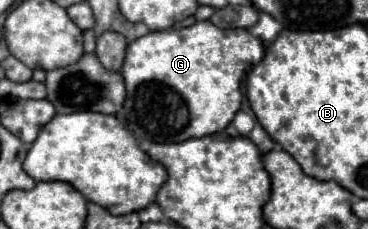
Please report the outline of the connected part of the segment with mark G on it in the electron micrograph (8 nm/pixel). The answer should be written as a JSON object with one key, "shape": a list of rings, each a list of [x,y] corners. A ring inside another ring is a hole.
{"shape":[[[195,22],[189,28],[149,32],[129,44],[123,64],[123,80],[127,86],[125,112],[139,118],[143,138],[151,142],[185,142],[225,130],[239,112],[243,100],[241,82],[264,56],[264,47],[249,30],[221,30],[211,22]]]}

